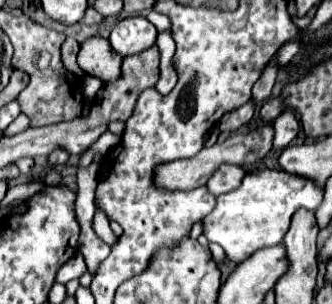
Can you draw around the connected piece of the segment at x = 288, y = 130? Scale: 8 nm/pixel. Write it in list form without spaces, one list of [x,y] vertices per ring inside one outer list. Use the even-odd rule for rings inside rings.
[[[291,111],[281,113],[275,123],[275,139],[273,139],[273,147],[275,149],[285,149],[299,133],[299,121],[295,119],[295,115]]]

